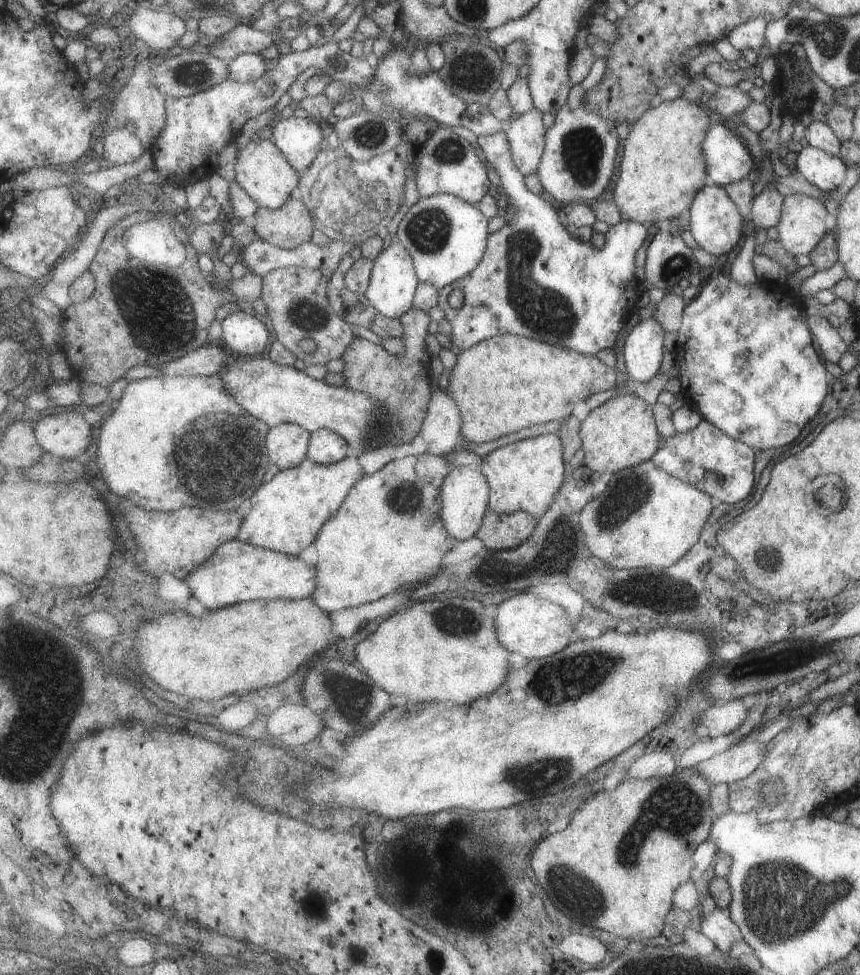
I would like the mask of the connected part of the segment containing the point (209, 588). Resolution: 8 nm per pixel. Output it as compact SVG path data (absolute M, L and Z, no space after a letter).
M233 539L221 545L217 552L187 578L192 591L202 604L213 611L247 601L271 599L302 599L317 590L316 565L307 564L297 555L288 555L262 546Z

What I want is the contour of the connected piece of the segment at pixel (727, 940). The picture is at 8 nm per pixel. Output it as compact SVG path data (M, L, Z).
M715 907L709 915L696 912L700 922L700 931L722 953L730 953L733 944L742 940L740 930L730 919L727 912Z

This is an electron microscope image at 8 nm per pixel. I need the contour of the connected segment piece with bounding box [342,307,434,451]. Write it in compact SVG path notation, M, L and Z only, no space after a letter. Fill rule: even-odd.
M414 307L401 317L406 326L406 354L402 357L391 354L384 346L374 344L369 340L357 337L349 345L346 354L343 356L345 369L345 385L355 392L361 391L373 395L379 399L388 410L386 415L386 436L379 439L376 435L372 439L372 446L369 451L381 448L382 446L398 445L409 443L415 440L415 436L421 434L420 430L424 425L427 416L430 400L434 393L431 388L431 352L427 348L425 339L429 336L429 326L433 322L432 316L423 309Z

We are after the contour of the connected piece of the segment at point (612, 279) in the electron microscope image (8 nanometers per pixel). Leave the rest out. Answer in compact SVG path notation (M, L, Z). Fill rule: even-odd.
M499 131L489 136L480 136L477 138L479 149L481 150L485 160L490 163L500 176L501 186L509 196L510 217L507 226L504 226L501 230L489 235L488 249L484 254L484 260L481 264L467 277L455 281L453 284L445 286L440 290L439 306L445 311L446 318L449 320L452 327L452 341L461 350L473 348L476 344L479 344L485 339L496 337L506 334L518 334L519 336L527 338L533 338L537 340L545 340L545 342L553 343L555 346L566 346L571 350L576 350L578 353L586 355L594 355L603 350L603 348L613 347L615 338L617 338L617 332L621 328L621 318L623 314L631 314L633 312L633 306L635 306L635 300L637 298L637 285L631 282L631 270L633 270L633 256L637 252L637 248L641 246L641 242L647 238L647 225L636 223L631 220L619 221L617 224L608 227L608 231L604 234L605 243L603 249L596 249L591 245L590 241L580 240L574 238L567 232L567 228L561 224L559 220L558 209L553 208L549 202L543 200L541 196L531 192L531 189L526 185L526 176L517 168L512 153L512 146L508 139L507 131ZM453 290L460 290L464 295L463 306L460 309L455 309L449 304L449 296Z

